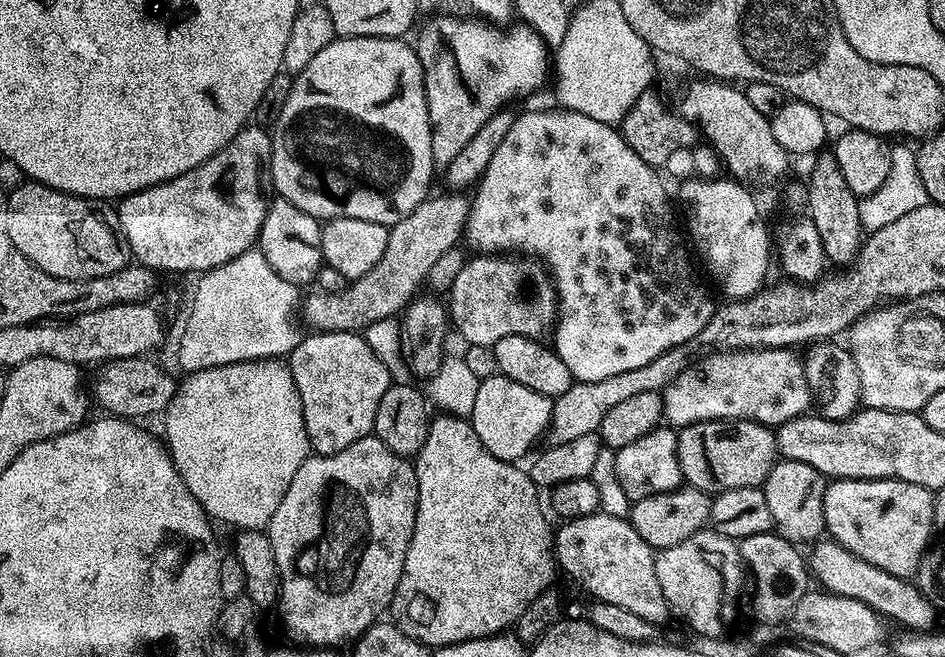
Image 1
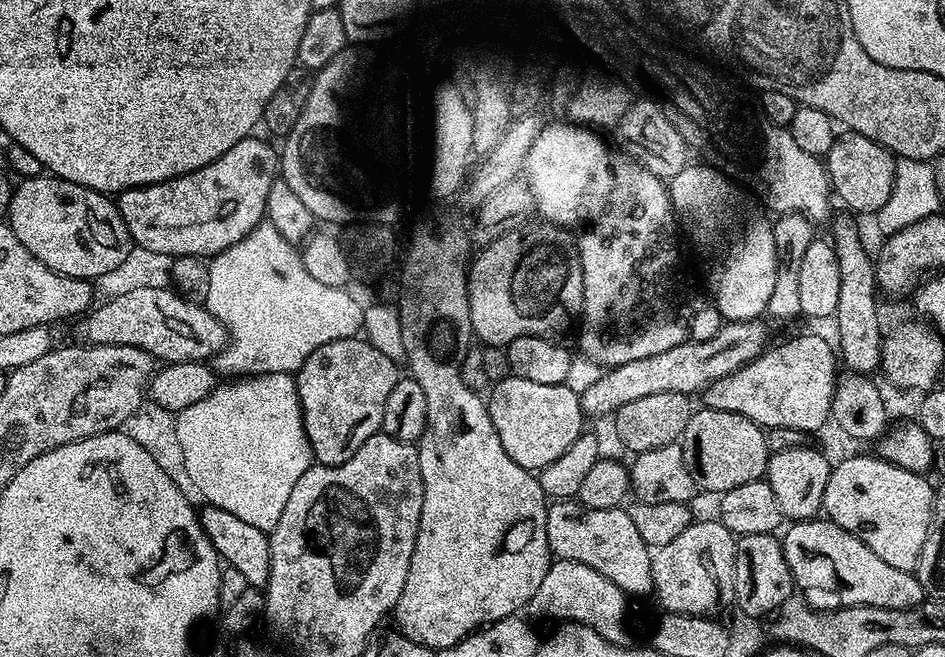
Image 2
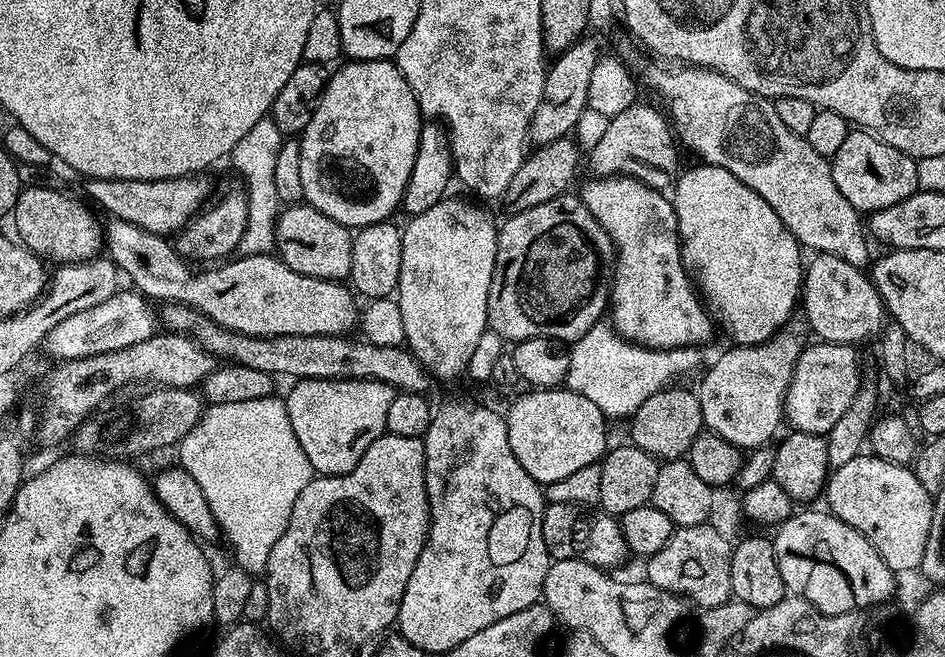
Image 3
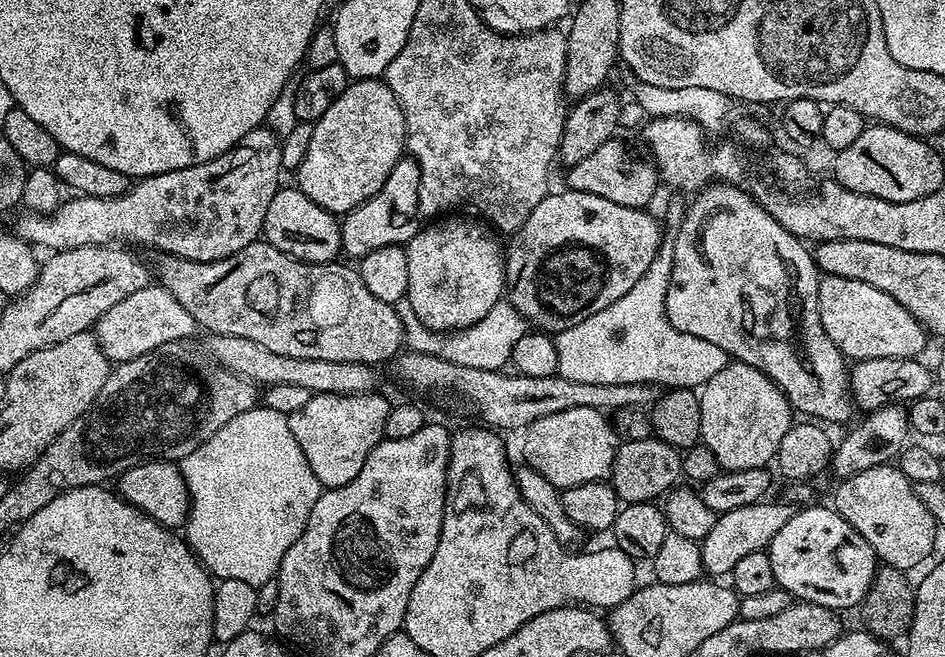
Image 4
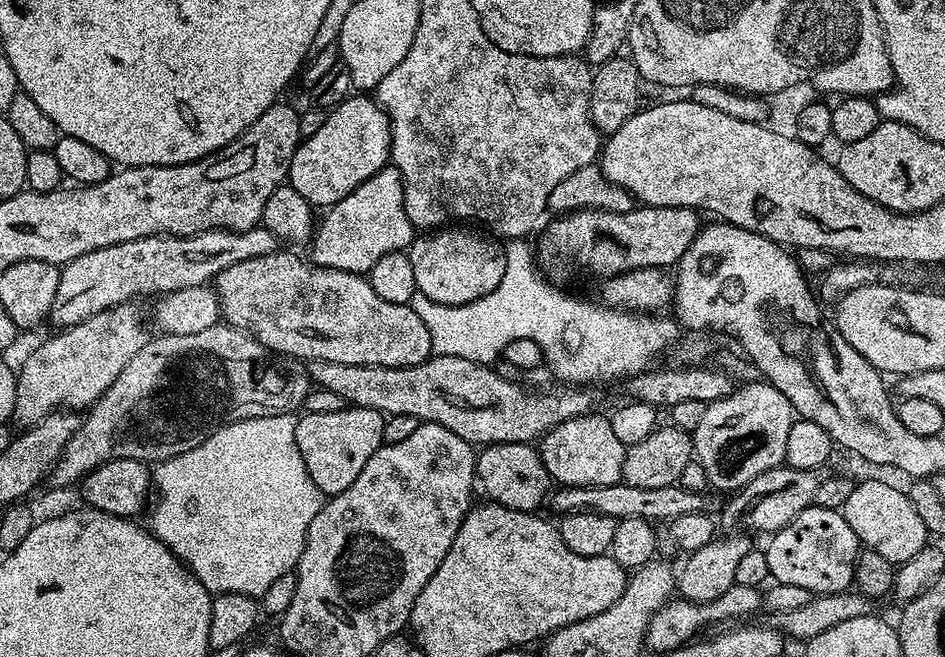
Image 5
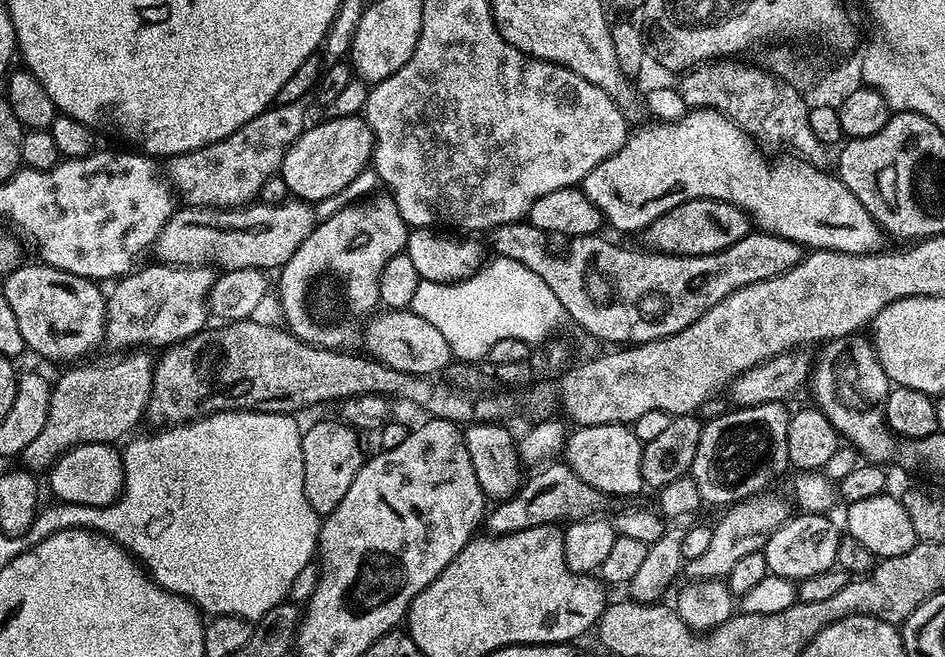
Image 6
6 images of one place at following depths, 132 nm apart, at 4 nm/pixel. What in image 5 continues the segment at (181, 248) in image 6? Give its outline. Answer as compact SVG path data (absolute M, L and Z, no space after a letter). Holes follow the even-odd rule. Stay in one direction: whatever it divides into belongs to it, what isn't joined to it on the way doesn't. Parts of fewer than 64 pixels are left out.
M262 226L228 232L225 228L199 232L193 236L143 236L130 242L99 248L74 258L60 268L58 294L50 313L51 323L63 330L102 310L135 301L135 296L177 292L190 286L207 285L235 263L277 251L278 241Z

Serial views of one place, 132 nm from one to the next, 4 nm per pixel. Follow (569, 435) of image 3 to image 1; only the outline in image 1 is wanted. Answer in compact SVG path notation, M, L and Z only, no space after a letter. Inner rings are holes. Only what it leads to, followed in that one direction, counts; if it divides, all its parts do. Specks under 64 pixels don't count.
M488 376L478 386L470 423L474 434L482 438L482 446L486 446L486 450L494 454L494 458L520 462L528 451L531 453L537 447L536 439L539 436L541 439L547 431L552 417L552 401L553 397L538 394L538 390L530 390L505 376Z

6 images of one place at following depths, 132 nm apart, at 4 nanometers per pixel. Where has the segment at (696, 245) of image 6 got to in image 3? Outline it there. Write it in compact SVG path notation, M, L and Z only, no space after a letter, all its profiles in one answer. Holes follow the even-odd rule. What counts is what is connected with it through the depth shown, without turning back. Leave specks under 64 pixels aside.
M565 194L554 198L550 202L542 202L542 206L530 206L530 210L513 212L507 217L505 224L501 223L496 237L496 261L494 262L494 278L490 282L490 298L488 299L488 327L499 334L505 342L519 342L548 336L552 340L561 342L575 342L586 334L595 324L601 323L603 314L610 304L610 281L614 276L614 245L606 234L604 227L590 214L583 200L576 194Z

